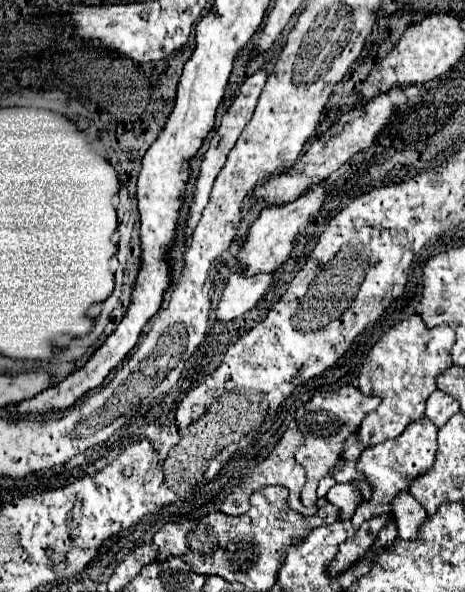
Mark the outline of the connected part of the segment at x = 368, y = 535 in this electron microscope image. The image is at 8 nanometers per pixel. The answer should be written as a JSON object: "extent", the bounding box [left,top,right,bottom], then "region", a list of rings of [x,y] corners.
{"extent":[331,515,387,573],"region":[[[385,515],[365,521],[351,539],[347,539],[345,543],[339,545],[339,553],[337,553],[335,561],[333,561],[333,569],[331,571],[333,573],[343,571],[343,569],[351,567],[355,561],[359,561],[365,555],[365,551],[375,543],[375,537],[377,537],[379,529],[385,523],[387,523],[387,517]]]}

